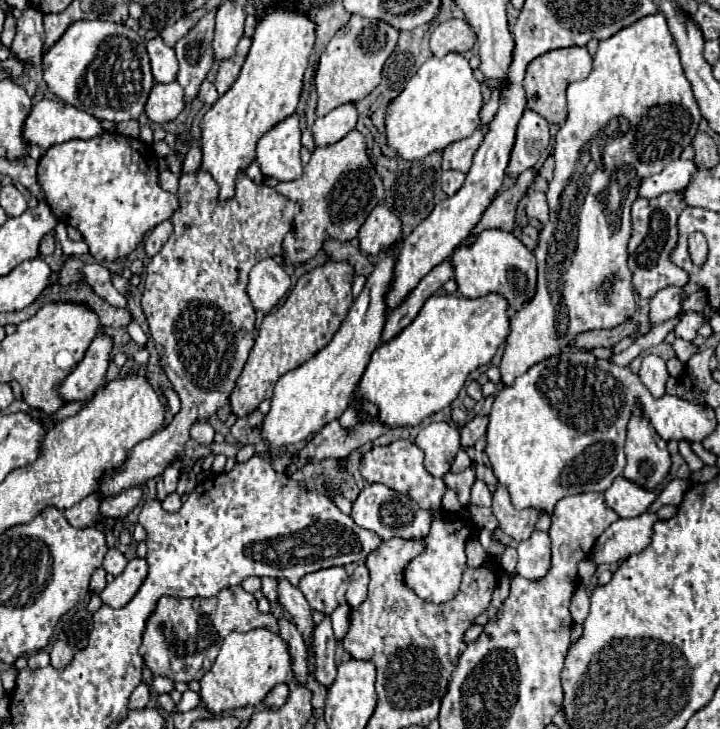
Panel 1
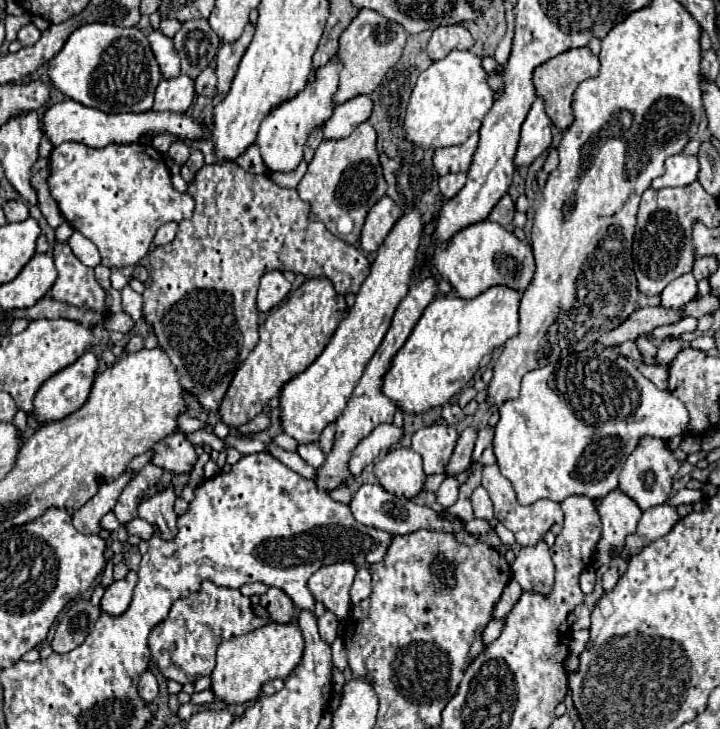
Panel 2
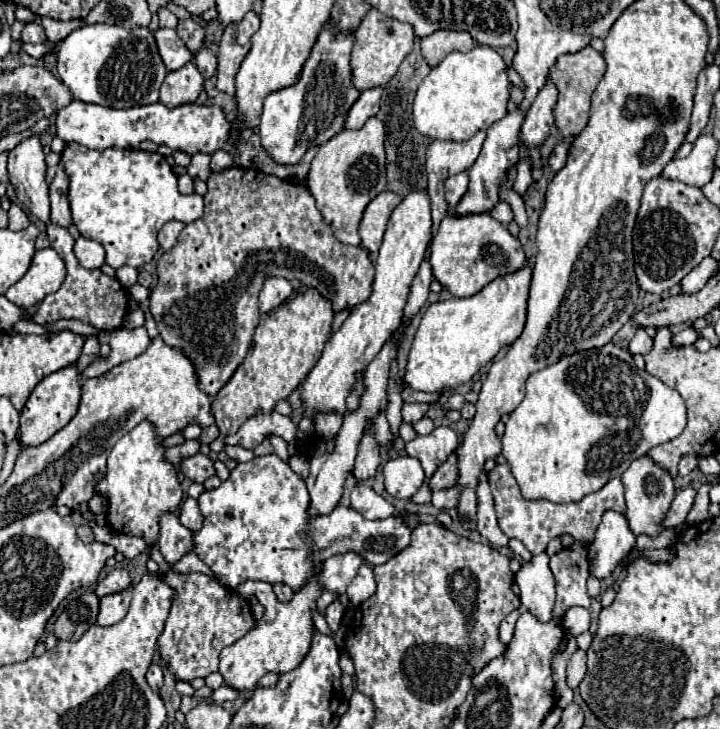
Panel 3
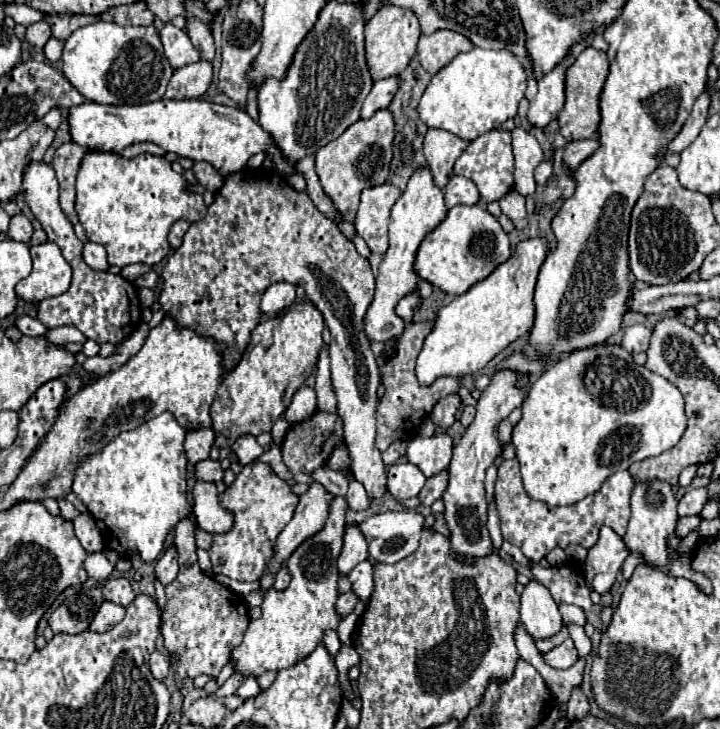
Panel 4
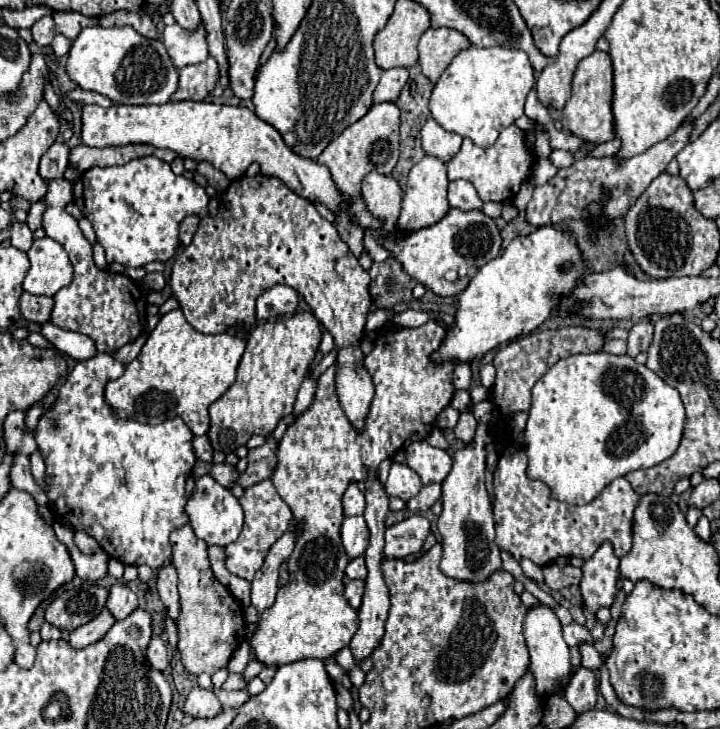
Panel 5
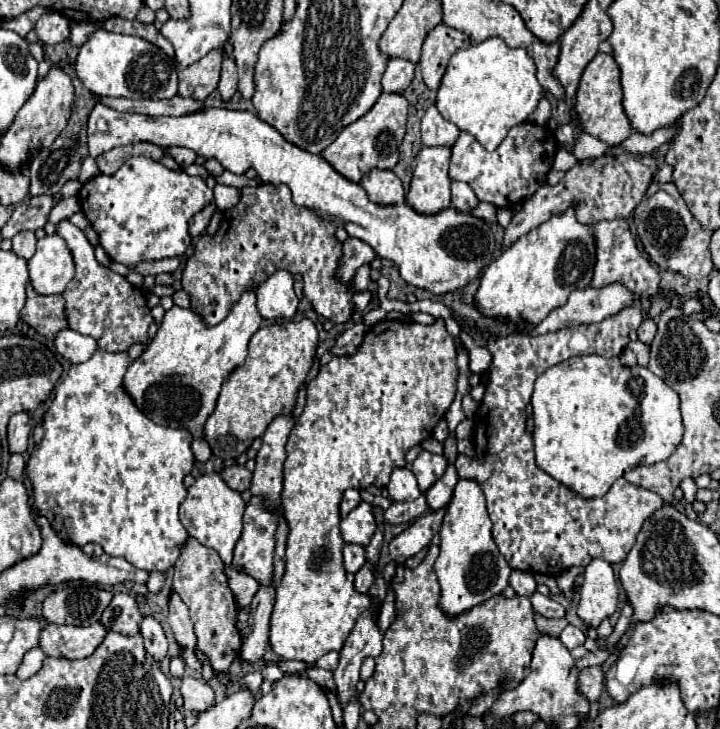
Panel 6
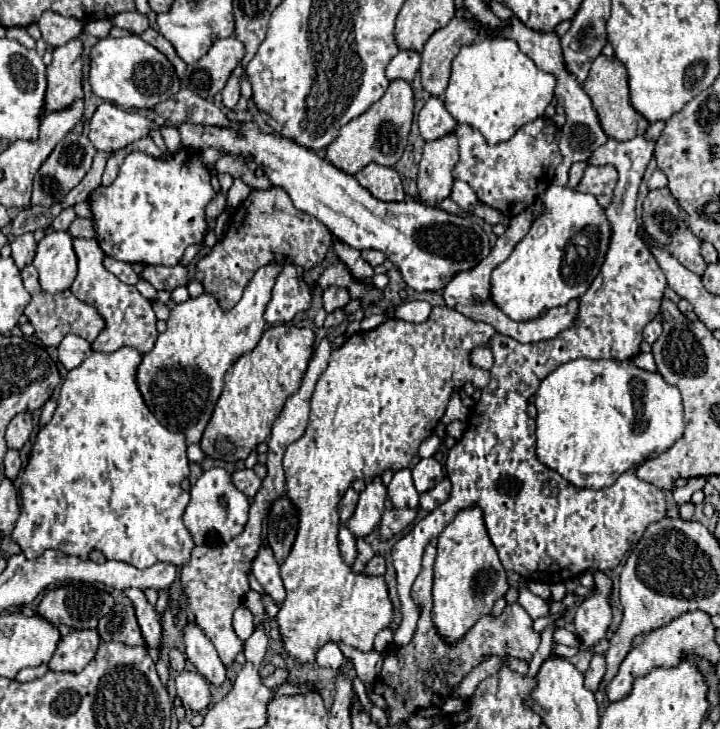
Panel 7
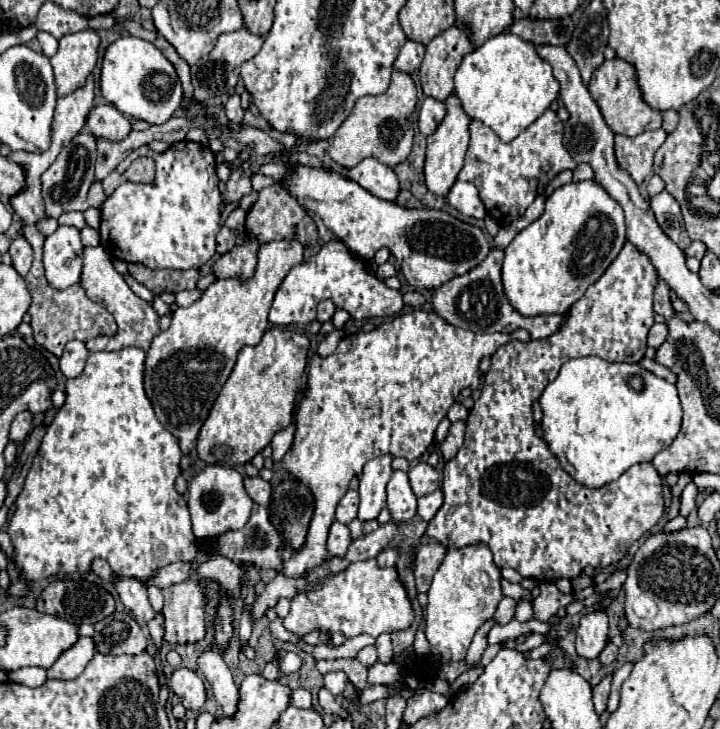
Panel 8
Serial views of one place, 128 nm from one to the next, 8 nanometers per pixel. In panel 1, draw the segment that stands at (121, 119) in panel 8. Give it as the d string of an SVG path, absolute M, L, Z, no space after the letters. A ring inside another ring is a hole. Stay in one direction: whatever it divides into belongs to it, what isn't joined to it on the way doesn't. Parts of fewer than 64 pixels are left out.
M40 100L38 104L34 104L28 118L24 120L24 128L22 128L24 140L30 146L36 144L44 150L50 148L52 144L60 144L60 142L66 142L66 140L72 140L72 138L88 140L88 138L94 138L94 136L100 136L100 134L104 134L104 130L94 116L88 116L86 112L80 112L78 108L72 108L70 104L64 104L64 102L58 102L58 100ZM484 230L472 246L456 248L450 258L458 292L466 298L480 298L496 292L508 300L508 310L518 312L536 294L536 258L512 232Z

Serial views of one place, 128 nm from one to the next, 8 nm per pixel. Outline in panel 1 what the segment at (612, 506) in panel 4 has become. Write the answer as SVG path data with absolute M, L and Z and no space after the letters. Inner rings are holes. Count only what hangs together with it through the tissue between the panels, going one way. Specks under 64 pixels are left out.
M498 484L498 490L494 492L494 502L492 502L492 512L496 520L500 522L500 528L512 536L514 540L528 540L528 536L534 532L534 524L538 520L540 510L516 510L510 502L508 490Z

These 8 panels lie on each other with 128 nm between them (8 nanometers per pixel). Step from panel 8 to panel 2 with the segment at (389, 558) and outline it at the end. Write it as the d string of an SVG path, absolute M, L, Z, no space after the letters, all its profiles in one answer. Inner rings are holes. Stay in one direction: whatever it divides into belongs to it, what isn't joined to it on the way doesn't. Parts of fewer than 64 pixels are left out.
M326 612L320 620L318 620L318 628L320 628L320 638L326 644L332 644L336 640L336 628L338 628L338 618L332 612Z

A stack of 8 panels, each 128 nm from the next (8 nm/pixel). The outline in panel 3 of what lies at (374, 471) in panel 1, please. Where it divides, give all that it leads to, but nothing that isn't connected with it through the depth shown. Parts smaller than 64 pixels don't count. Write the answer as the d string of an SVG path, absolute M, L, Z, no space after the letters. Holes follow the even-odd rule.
M398 456L384 464L384 484L394 498L412 498L424 482L424 470L420 460L412 456Z

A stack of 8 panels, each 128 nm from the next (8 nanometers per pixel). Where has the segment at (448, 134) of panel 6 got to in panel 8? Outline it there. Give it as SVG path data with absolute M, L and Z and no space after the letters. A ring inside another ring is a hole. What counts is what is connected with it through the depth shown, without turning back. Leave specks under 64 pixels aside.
M426 98L422 102L420 108L420 116L418 116L418 128L424 136L430 136L438 124L442 122L442 118L446 116L446 104L436 100L436 98Z

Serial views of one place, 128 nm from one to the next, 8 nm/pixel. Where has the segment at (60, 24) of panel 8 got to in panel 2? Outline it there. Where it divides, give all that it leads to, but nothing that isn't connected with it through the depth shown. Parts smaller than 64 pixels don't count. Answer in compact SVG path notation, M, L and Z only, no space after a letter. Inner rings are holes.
M32 22L26 24L26 26L22 26L20 32L18 32L18 42L22 46L34 46L38 42L38 38L40 38L40 30Z

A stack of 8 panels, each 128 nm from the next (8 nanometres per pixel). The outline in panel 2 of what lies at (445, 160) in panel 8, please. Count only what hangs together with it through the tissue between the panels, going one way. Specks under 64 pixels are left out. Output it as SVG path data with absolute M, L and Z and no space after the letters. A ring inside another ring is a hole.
M408 212L404 214L396 226L392 228L392 232L386 236L386 240L382 242L382 246L378 248L378 256L372 264L372 270L368 274L368 278L364 280L362 288L356 294L356 304L348 310L348 316L338 324L338 330L334 332L334 336L330 338L328 346L324 348L324 352L300 374L296 374L292 380L288 380L282 390L280 390L280 424L282 430L292 436L298 444L310 444L316 442L322 434L322 430L330 424L336 422L336 418L340 416L340 412L344 410L344 404L348 404L348 398L354 390L354 386L358 384L366 364L370 362L370 358L374 356L374 352L378 350L384 334L390 328L392 316L396 306L400 304L400 300L408 294L408 286L412 280L412 272L416 268L418 262L418 246L420 246L420 238L422 238L422 220L418 212Z

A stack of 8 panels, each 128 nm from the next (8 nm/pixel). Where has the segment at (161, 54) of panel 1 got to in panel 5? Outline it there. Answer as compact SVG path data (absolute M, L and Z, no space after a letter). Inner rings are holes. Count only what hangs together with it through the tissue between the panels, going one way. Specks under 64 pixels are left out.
M178 24L166 26L162 32L162 42L176 68L184 68L188 64L200 64L208 58L204 26L200 26L198 32L188 32Z

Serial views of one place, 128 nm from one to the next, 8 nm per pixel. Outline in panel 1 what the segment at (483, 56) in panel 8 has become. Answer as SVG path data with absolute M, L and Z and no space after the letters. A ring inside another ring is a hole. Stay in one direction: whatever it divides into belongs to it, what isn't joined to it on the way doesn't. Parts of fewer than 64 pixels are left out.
M446 54L444 58L432 56L426 60L418 72L408 80L406 88L388 102L384 112L386 124L386 144L400 154L404 160L420 160L426 158L434 150L444 150L448 144L468 138L480 124L480 108L482 108L482 86L472 76L472 68L462 54Z

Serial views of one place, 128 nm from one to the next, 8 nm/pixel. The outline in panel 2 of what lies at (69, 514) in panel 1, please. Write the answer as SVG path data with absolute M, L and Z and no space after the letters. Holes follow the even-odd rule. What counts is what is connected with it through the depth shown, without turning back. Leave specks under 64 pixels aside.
M150 452L136 456L130 464L128 470L124 474L110 484L102 484L97 494L88 500L82 508L78 508L72 516L72 524L78 532L84 534L96 534L100 532L100 520L108 512L111 512L116 505L118 496L124 490L126 484L130 482L130 478L134 476L134 472L140 472L148 462L150 462Z

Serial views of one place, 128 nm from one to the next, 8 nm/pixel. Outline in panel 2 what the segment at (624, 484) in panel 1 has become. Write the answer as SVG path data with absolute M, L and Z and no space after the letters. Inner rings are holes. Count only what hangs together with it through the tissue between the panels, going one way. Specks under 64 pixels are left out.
M620 488L612 490L600 500L598 512L602 518L602 540L598 542L594 568L608 564L612 554L624 548L626 536L636 532L636 524L642 516L640 506ZM688 488L678 491L673 497L669 497L666 501L667 504L670 504L674 507L679 506L680 504L692 504L702 500L704 497L702 491L700 490L691 490Z

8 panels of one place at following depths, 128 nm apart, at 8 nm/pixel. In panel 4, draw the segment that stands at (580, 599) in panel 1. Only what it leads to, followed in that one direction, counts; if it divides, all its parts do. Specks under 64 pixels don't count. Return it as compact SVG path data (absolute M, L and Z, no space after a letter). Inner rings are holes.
M562 604L560 606L560 614L564 618L564 626L568 624L576 624L576 626L584 626L586 624L586 612L578 606L566 606Z

